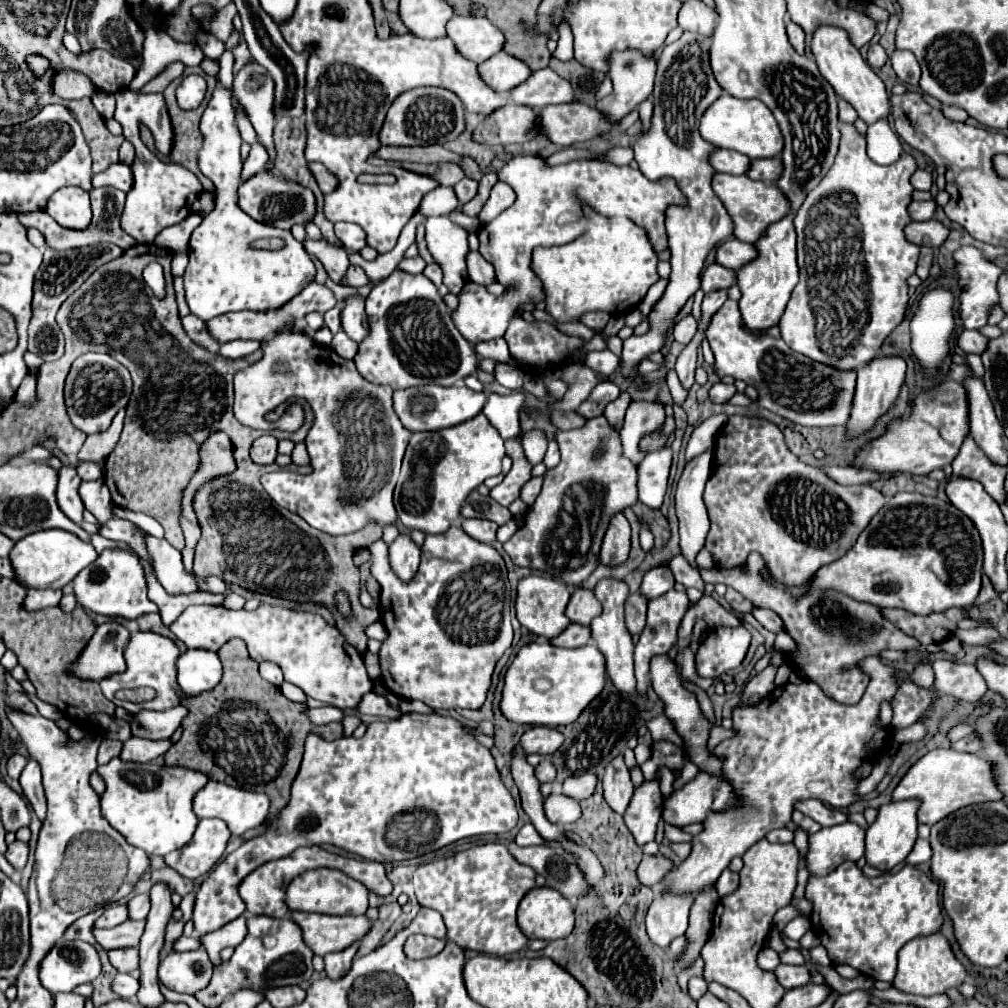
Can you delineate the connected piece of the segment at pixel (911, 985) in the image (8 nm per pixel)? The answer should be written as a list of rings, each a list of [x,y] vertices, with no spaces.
[[[932,933],[932,935],[922,935],[912,941],[908,941],[900,953],[898,953],[898,975],[892,981],[892,987],[896,987],[902,993],[912,993],[912,995],[938,995],[944,993],[950,987],[958,987],[966,977],[964,967],[956,957],[952,955],[950,943],[942,933]]]

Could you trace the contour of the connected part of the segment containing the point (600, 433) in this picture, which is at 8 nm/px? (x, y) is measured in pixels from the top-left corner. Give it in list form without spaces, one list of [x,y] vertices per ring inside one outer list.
[[[602,415],[590,419],[586,427],[580,427],[574,431],[556,431],[556,441],[562,453],[562,461],[558,467],[546,471],[544,487],[536,503],[532,505],[532,513],[526,515],[524,527],[518,529],[504,543],[504,551],[518,567],[546,571],[552,577],[558,577],[572,587],[580,587],[590,577],[590,573],[598,567],[600,543],[610,523],[610,515],[638,503],[638,493],[636,493],[638,473],[636,473],[636,465],[630,463],[630,459],[626,459],[622,451],[620,433],[612,429]]]

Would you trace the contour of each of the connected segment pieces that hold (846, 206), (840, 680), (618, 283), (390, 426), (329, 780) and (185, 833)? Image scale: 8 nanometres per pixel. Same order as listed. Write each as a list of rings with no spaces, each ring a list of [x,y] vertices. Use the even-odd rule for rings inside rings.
[[[840,125],[842,139],[836,153],[832,169],[820,181],[820,185],[810,191],[804,205],[800,207],[794,227],[798,233],[798,267],[800,283],[792,291],[786,311],[780,319],[780,333],[786,345],[814,361],[838,367],[838,369],[858,369],[876,357],[882,341],[890,331],[904,319],[908,307],[908,283],[906,279],[914,273],[918,261],[918,247],[908,243],[904,237],[904,225],[912,219],[906,211],[910,193],[910,175],[916,171],[914,157],[902,153],[902,157],[888,165],[876,165],[866,155],[866,141],[856,133],[852,125]],[[840,273],[848,275],[850,287],[840,283]]]
[[[758,553],[750,555],[744,565],[736,565],[732,569],[718,569],[712,571],[700,569],[704,583],[724,583],[740,591],[758,607],[768,607],[776,611],[786,631],[798,643],[798,651],[788,655],[794,665],[800,665],[808,679],[814,679],[824,687],[826,695],[840,703],[858,703],[864,695],[868,685],[868,675],[856,669],[856,663],[866,655],[878,655],[880,649],[898,649],[898,651],[912,651],[918,647],[918,641],[898,631],[892,623],[882,619],[880,609],[868,603],[858,603],[848,595],[838,591],[820,591],[812,595],[802,595],[800,599],[792,599],[786,587],[778,587],[778,583],[770,583],[764,577],[764,564]]]
[[[582,205],[588,221],[588,229],[574,239],[574,243],[556,247],[536,247],[532,251],[532,271],[542,281],[546,313],[550,313],[558,323],[580,323],[580,317],[590,311],[618,311],[622,303],[622,313],[634,309],[632,299],[636,295],[646,297],[652,283],[660,279],[658,275],[658,255],[650,243],[644,227],[636,225],[632,219],[608,219],[598,215],[590,205]]]
[[[282,327],[266,341],[260,341],[260,347],[264,351],[264,357],[258,363],[238,371],[234,377],[234,415],[238,417],[238,421],[246,423],[248,427],[266,431],[266,415],[292,397],[306,399],[314,413],[314,425],[306,435],[312,473],[298,475],[289,473],[286,469],[266,473],[260,479],[264,491],[280,507],[300,515],[308,525],[328,535],[348,535],[360,531],[368,523],[380,523],[384,527],[396,523],[398,517],[392,503],[392,493],[412,433],[400,423],[398,415],[394,413],[392,387],[362,379],[352,359],[342,359],[332,347],[316,345],[312,335],[300,327]]]
[[[408,713],[408,715],[402,715],[394,721],[374,721],[368,725],[366,733],[362,739],[354,739],[354,737],[342,737],[342,739],[336,739],[336,741],[324,741],[316,735],[308,735],[306,739],[306,751],[304,751],[304,759],[302,759],[302,765],[300,765],[300,773],[298,773],[298,779],[294,779],[294,787],[292,787],[292,797],[290,797],[290,803],[282,809],[282,815],[278,815],[278,819],[274,821],[274,825],[268,829],[266,835],[262,837],[256,837],[256,839],[250,839],[246,841],[242,847],[238,847],[234,853],[230,853],[228,857],[224,857],[216,869],[204,879],[204,883],[200,885],[198,889],[198,895],[196,895],[196,905],[194,905],[194,929],[202,935],[210,933],[210,931],[216,931],[220,929],[222,925],[230,923],[232,919],[240,917],[246,907],[244,907],[244,901],[240,899],[238,895],[238,883],[248,875],[252,873],[256,867],[260,867],[262,863],[266,861],[272,861],[272,859],[280,859],[280,857],[286,857],[290,855],[296,847],[302,847],[302,845],[320,845],[320,843],[330,843],[330,845],[336,845],[336,847],[342,847],[346,851],[352,851],[352,853],[358,853],[362,859],[368,859],[368,861],[380,861],[380,863],[396,863],[396,861],[402,861],[402,859],[414,859],[418,855],[426,855],[430,851],[436,851],[444,845],[450,845],[458,839],[464,839],[464,837],[474,837],[474,835],[484,835],[484,833],[506,833],[510,829],[514,829],[518,823],[518,811],[516,811],[516,805],[514,805],[514,799],[510,795],[510,791],[504,787],[504,783],[500,781],[500,773],[496,769],[496,763],[490,755],[490,751],[480,745],[472,735],[468,735],[462,725],[452,719],[452,717],[444,717],[444,715],[420,715],[420,713]],[[396,827],[396,845],[390,845],[388,843],[388,831]]]
[[[120,757],[98,765],[98,773],[106,783],[100,795],[102,817],[120,831],[130,845],[144,849],[148,855],[166,855],[190,841],[198,821],[192,813],[192,797],[206,785],[206,775],[184,767],[122,761]]]

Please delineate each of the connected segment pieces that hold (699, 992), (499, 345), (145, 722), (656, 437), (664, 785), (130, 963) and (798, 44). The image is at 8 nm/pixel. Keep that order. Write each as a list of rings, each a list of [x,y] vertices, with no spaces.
[[[692,977],[688,983],[688,993],[694,1001],[698,1001],[708,991],[708,983],[702,977]]]
[[[502,337],[500,339],[492,339],[492,341],[478,343],[474,349],[478,351],[478,355],[488,357],[488,359],[494,359],[494,361],[504,361],[506,363],[510,359],[508,345],[506,345],[506,341]]]
[[[178,705],[178,707],[174,707],[170,711],[164,711],[164,713],[142,711],[132,721],[132,735],[146,737],[146,739],[166,739],[166,737],[174,735],[176,727],[180,725],[180,721],[186,715],[188,715],[186,705]]]
[[[666,415],[666,419],[664,419],[662,427],[660,427],[658,431],[654,431],[654,433],[646,435],[646,437],[640,441],[640,447],[642,447],[642,451],[646,451],[646,453],[652,453],[652,451],[658,451],[658,449],[662,449],[662,447],[666,445],[668,437],[674,433],[674,429],[676,429],[676,425],[674,425],[674,417],[672,417],[672,415]]]
[[[660,765],[658,767],[660,769],[660,773],[662,773],[662,779],[660,779],[660,791],[662,791],[662,795],[664,795],[664,799],[672,793],[672,783],[674,783],[674,775],[672,775],[672,771],[668,769],[668,767],[664,767],[664,765]]]
[[[136,947],[112,949],[108,951],[108,959],[118,969],[118,973],[132,973],[134,969],[138,969],[138,949]]]
[[[788,19],[788,23],[786,23],[786,31],[788,31],[788,39],[790,39],[790,45],[796,49],[796,53],[804,53],[804,31],[796,25],[796,23],[792,23],[790,19]]]

